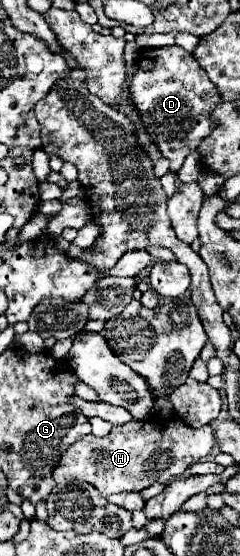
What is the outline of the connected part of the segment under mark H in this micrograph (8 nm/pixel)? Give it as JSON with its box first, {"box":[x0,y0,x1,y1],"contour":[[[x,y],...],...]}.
{"box":[54,417,216,497],"contour":[[[166,417],[160,419],[160,423],[152,421],[152,419],[144,419],[144,421],[130,421],[128,425],[114,425],[110,429],[110,433],[106,437],[94,437],[94,435],[86,435],[84,439],[72,443],[66,453],[62,455],[58,467],[54,469],[54,479],[56,483],[62,481],[86,481],[90,485],[94,485],[104,497],[110,497],[112,493],[124,493],[124,491],[140,491],[152,483],[170,483],[172,479],[180,477],[192,463],[200,461],[202,457],[206,457],[212,447],[216,443],[216,435],[214,435],[214,427],[202,425],[202,427],[190,427],[186,423],[182,423],[180,419],[174,417]]]}

